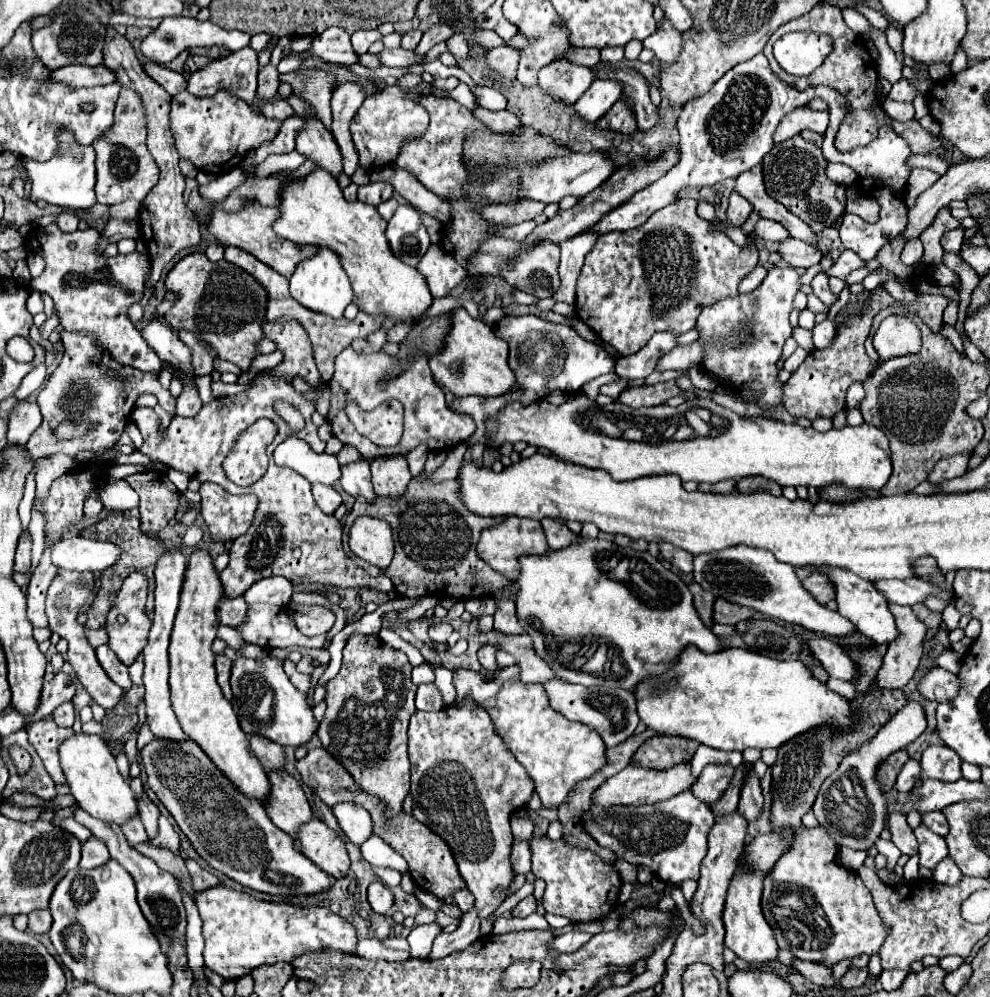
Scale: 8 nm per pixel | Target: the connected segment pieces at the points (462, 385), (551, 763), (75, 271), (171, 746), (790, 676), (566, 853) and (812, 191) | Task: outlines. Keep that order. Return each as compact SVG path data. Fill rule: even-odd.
M463 307L453 309L449 317L451 329L443 341L443 349L431 357L431 373L435 381L457 397L495 397L515 387L515 375L507 365L507 343L503 343L503 339L499 339L489 325L473 319ZM455 363L459 365L457 373L453 373L451 369Z
M513 665L499 669L491 675L469 669L453 669L453 685L457 689L455 705L471 699L489 713L495 733L501 735L511 755L527 769L545 807L559 807L577 781L591 777L605 765L605 743L597 731L589 725L569 721L553 711L541 685L523 683L519 679L519 667Z
M55 223L47 225L45 229L33 229L29 247L31 251L43 255L45 271L37 279L31 279L31 287L53 297L65 331L97 337L97 341L101 341L101 345L121 365L129 365L141 371L159 371L161 359L155 355L155 351L151 351L151 347L147 347L147 343L143 343L137 327L127 319L127 307L141 301L143 297L149 261L139 251L115 257L97 255L93 251L97 239L99 231L93 227L85 231L79 229L75 233L63 233ZM69 243L77 243L77 247L69 249Z
M151 741L139 751L141 763L147 771L147 783L159 797L159 801L167 807L167 811L177 821L179 829L187 835L195 851L209 863L209 867L225 873L233 881L271 895L303 895L303 893L319 893L331 885L331 877L321 871L315 863L311 863L301 851L295 849L295 841L289 833L277 829L271 819L267 817L265 809L251 799L249 795L241 793L227 777L217 769L217 765L203 753L203 749L191 741Z
M687 645L679 653L679 663L657 677L643 679L635 691L637 713L647 729L659 735L677 735L685 739L695 739L707 747L723 751L743 751L747 747L773 747L777 749L795 735L809 731L811 727L823 723L837 723L841 729L847 729L853 721L853 711L847 699L829 691L823 683L811 677L807 667L799 661L775 661L767 659L749 649L727 647L717 653L705 655L695 645Z
M533 835L529 843L533 853L533 875L547 883L545 895L541 899L541 905L547 913L563 915L573 923L581 923L603 919L617 907L621 877L615 865L603 861L589 849L567 845L565 839L551 841L549 837Z
M795 135L781 143L775 143L773 149L763 157L763 175L767 193L783 203L793 215L803 219L815 233L821 233L827 227L833 227L839 217L845 213L845 185L835 183L827 177L827 159L813 141Z

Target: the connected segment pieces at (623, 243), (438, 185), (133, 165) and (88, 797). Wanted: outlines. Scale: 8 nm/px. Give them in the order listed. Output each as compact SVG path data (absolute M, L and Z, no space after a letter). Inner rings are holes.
M677 199L651 215L643 227L611 231L597 239L577 279L577 317L585 321L599 339L617 343L623 355L631 355L641 347L639 343L647 343L659 331L677 331L677 335L691 331L703 307L739 295L739 283L757 267L757 261L759 251L753 243L745 247L735 245L725 233L715 231L709 221L697 215L695 199Z
M427 95L427 97L423 97L421 103L427 107L427 111L431 115L431 125L421 139L415 139L415 143L407 143L407 147L403 147L395 165L403 167L411 175L415 175L425 187L429 187L439 197L447 197L447 199L463 197L461 187L465 183L465 169L461 165L461 157L463 157L461 143L463 143L467 131L481 129L485 125L481 121L477 121L469 109L465 109L461 103L457 103L451 97Z
M121 89L117 105L115 105L115 121L109 127L107 135L101 135L93 141L93 149L97 153L95 167L97 167L97 201L103 205L123 203L127 199L143 201L145 195L157 185L159 181L159 167L145 145L147 139L147 113L145 105L133 89Z
M73 733L59 745L59 763L65 773L71 795L89 815L95 815L103 821L115 821L119 825L123 825L129 817L137 815L135 795L129 789L129 783L123 781L123 777L119 775L115 757L99 735Z

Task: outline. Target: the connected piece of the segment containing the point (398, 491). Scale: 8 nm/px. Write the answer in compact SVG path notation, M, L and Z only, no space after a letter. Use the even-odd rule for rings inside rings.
M405 455L375 457L371 461L371 473L373 473L375 493L383 497L403 495L403 491L411 481L411 471Z

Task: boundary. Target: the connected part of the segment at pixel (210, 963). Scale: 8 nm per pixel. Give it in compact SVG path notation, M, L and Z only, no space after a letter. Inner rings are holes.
M225 885L195 893L195 903L203 919L205 967L225 981L243 977L263 963L291 963L295 957L315 949L339 949L355 953L357 929L327 907L297 907L291 903L271 903L233 891Z

